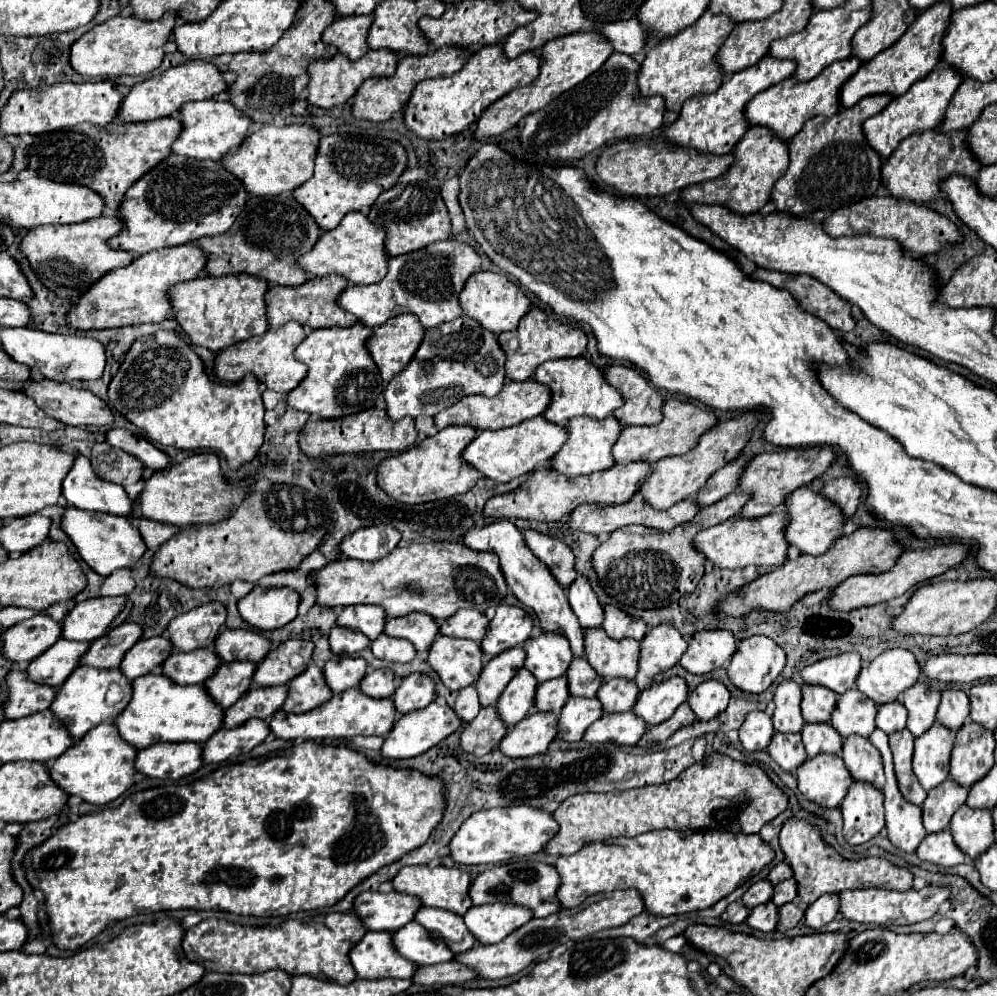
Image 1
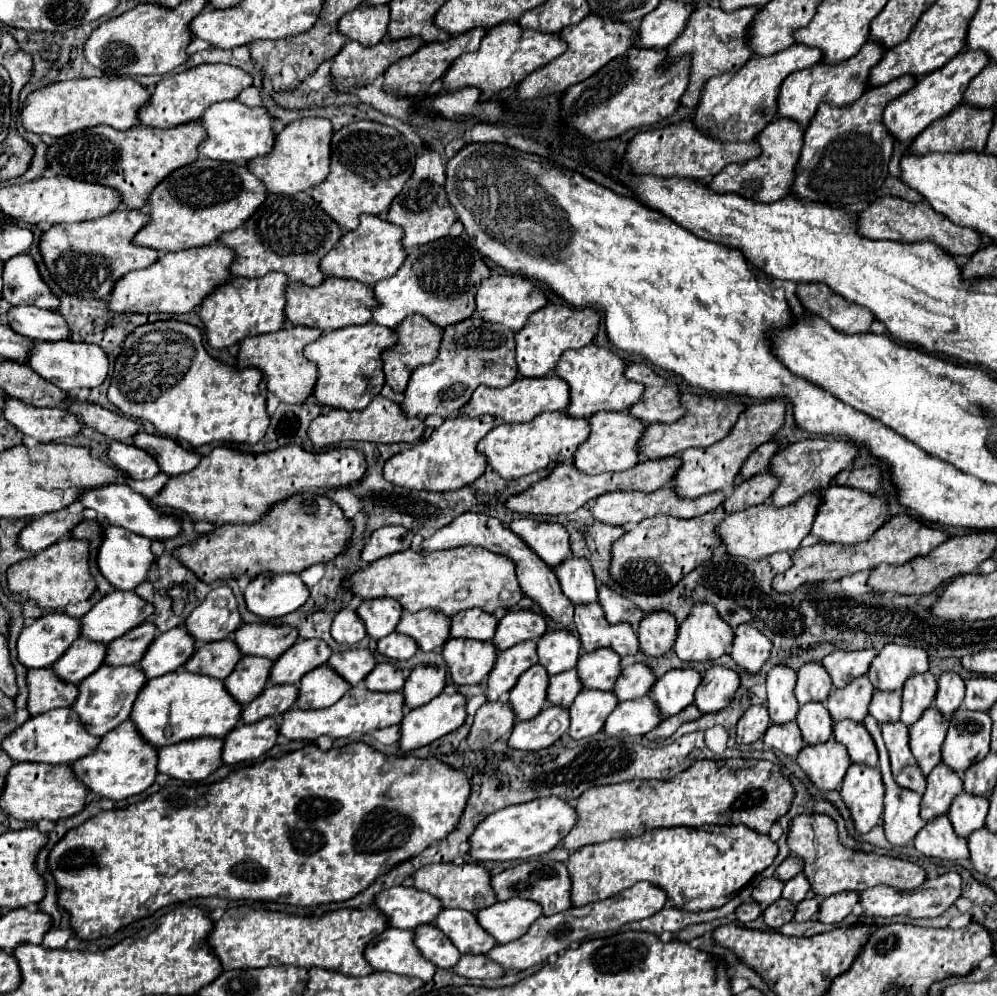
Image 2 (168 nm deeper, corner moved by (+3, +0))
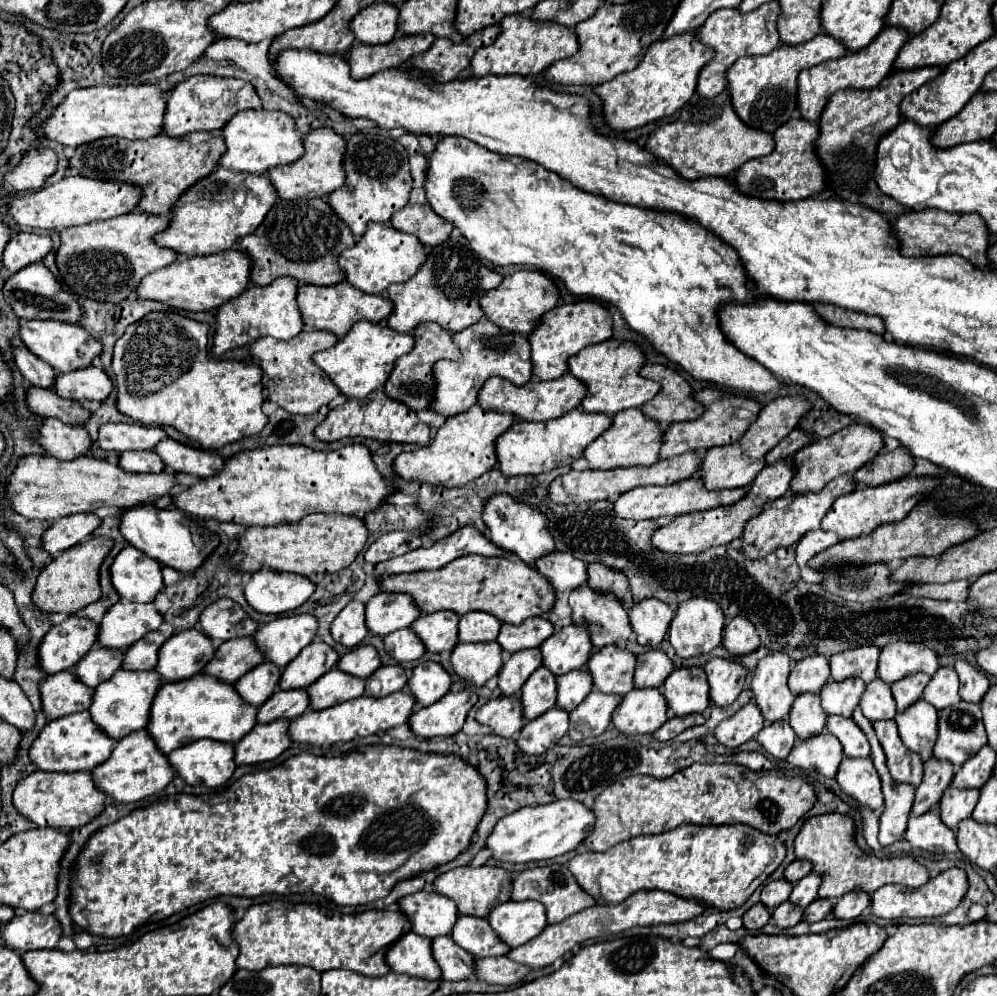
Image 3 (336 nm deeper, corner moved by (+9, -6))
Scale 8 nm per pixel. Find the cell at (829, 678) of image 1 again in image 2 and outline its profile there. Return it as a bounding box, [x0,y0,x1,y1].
[820,651,876,689]

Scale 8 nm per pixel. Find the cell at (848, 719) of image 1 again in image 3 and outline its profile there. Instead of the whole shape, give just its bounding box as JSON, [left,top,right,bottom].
[820,677,866,717]

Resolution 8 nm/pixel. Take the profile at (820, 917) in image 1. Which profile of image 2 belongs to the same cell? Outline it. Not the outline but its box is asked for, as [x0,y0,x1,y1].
[816,893,858,923]

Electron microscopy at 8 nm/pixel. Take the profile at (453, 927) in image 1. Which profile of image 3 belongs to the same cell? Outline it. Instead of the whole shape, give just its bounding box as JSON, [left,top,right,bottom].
[452,915,512,957]

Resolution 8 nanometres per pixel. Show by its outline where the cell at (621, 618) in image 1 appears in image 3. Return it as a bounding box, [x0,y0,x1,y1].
[588,563,632,603]

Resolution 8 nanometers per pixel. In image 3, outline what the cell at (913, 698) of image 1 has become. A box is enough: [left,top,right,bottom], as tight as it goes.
[890,673,930,709]

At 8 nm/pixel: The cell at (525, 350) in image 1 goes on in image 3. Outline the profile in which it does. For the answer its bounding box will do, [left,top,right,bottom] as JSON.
[530,299,612,379]

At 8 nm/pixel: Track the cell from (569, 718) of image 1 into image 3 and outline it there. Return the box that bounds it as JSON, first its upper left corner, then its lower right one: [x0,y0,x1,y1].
[568,691,622,741]

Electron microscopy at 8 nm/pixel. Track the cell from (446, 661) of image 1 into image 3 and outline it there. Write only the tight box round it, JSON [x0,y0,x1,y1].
[452,641,502,687]

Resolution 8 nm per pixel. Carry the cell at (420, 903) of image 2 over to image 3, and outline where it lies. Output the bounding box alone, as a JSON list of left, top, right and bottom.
[400,891,458,939]

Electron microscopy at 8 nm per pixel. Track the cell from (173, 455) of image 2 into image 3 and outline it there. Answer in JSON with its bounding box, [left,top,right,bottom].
[156,439,226,477]

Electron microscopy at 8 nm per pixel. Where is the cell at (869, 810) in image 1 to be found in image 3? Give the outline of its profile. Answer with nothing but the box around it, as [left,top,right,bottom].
[836,757,884,809]

